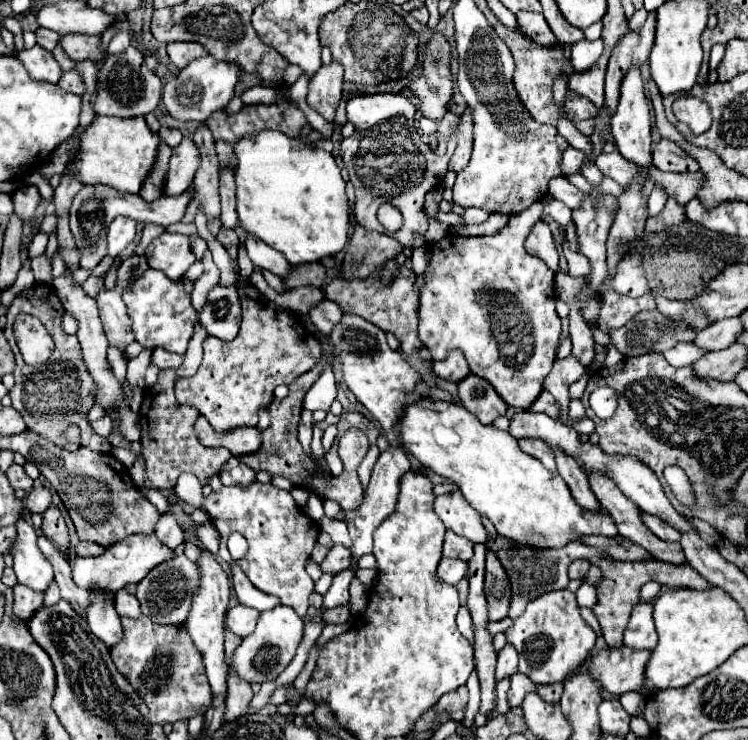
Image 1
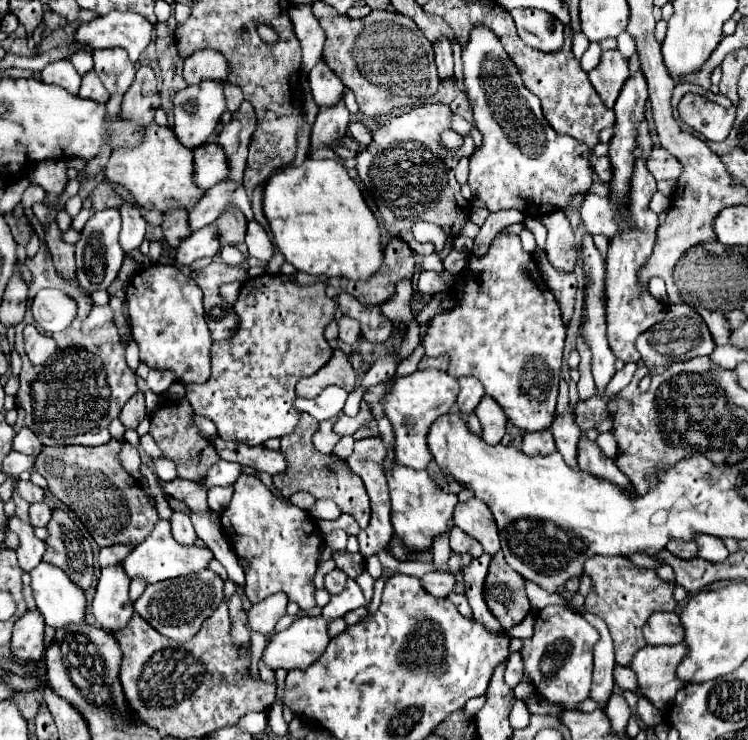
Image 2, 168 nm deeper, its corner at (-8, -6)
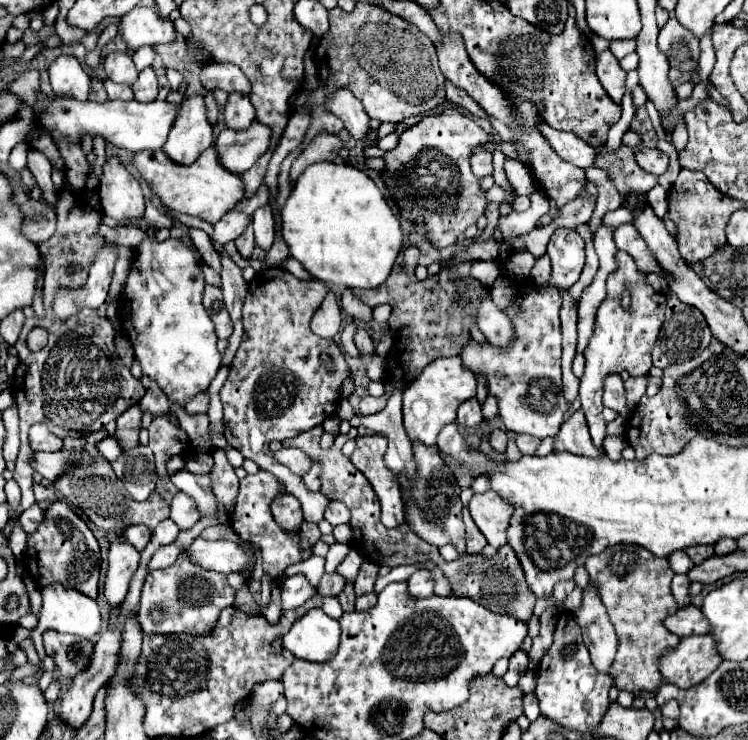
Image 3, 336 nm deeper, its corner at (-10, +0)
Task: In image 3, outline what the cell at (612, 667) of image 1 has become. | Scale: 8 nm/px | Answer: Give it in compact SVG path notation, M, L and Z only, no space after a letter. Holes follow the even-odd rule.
M688 636L680 640L680 646L664 654L660 672L666 682L678 688L692 688L706 680L722 664L716 640L706 636Z

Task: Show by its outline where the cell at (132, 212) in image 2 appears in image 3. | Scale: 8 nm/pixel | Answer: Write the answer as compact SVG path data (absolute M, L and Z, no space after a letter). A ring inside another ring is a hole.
M116 156L106 158L102 166L100 200L104 214L120 222L124 222L124 218L142 218L144 214L142 188Z

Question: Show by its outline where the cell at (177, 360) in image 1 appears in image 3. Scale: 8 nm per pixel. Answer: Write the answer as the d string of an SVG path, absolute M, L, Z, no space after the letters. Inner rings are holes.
M156 382L150 384L150 390L144 394L144 398L138 402L142 412L150 412L154 418L156 416L164 416L170 410L170 402L168 398L164 398L164 394L160 394L160 388L156 386Z

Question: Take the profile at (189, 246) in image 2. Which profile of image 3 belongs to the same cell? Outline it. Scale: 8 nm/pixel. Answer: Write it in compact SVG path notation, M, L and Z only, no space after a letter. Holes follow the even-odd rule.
M232 210L220 222L214 224L214 238L212 240L220 242L220 244L236 240L240 234L244 234L244 230L248 228L250 222L252 222L252 218L248 214Z

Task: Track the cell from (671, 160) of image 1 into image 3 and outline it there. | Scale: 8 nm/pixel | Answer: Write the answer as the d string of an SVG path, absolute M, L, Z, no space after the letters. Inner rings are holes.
M638 148L636 150L636 162L640 168L644 168L646 172L660 176L666 172L668 168L668 156L660 150L650 150L650 148Z

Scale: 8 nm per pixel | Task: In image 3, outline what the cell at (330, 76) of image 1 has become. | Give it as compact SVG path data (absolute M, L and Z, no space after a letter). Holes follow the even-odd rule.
M320 134L318 138L314 138L314 142L292 164L292 170L290 170L290 186L296 184L296 180L302 174L302 170L306 170L310 164L316 164L316 162L332 162L338 156L338 150L340 148L342 148L342 140L338 136L334 136L334 134Z

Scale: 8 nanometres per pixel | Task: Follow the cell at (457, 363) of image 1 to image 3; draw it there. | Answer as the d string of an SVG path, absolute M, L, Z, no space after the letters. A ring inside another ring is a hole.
M476 398L464 402L458 408L458 420L456 420L458 426L470 428L470 426L478 426L482 420L484 420L484 416L482 416L482 410L480 410L480 404L478 404Z

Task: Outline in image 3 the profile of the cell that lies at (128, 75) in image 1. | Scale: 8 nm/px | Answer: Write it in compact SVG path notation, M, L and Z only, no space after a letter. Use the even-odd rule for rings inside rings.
M144 68L136 80L136 84L132 86L134 90L134 98L138 102L152 102L158 96L158 80L154 74L154 68Z

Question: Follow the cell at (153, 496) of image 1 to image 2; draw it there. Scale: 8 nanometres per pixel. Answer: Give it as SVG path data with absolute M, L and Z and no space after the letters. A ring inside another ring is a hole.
M160 518L156 522L156 528L152 530L152 534L134 546L134 550L122 560L122 568L126 572L126 576L140 578L146 584L156 584L160 580L168 580L168 578L176 578L176 576L188 576L194 572L200 572L208 566L208 562L212 560L212 552L208 548L198 548L198 546L182 546L178 544L172 534L170 534L170 520Z

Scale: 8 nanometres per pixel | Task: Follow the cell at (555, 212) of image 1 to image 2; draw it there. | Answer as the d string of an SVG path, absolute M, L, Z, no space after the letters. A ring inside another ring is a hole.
M527 217L524 223L525 226L534 234L537 246L544 249L547 239L547 229L540 219Z

